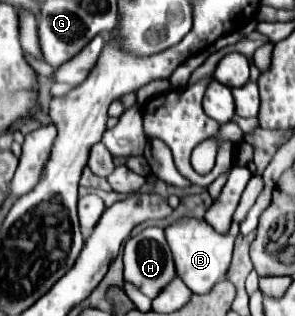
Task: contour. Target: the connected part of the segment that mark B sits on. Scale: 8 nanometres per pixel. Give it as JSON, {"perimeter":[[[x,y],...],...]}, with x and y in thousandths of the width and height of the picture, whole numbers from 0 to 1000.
{"perimeter":[[[614,690],[573,722],[559,722],[566,766],[586,797],[600,873],[654,918],[654,930],[702,930],[742,886],[763,880],[783,842],[797,747],[810,741],[810,709],[786,699],[776,741],[736,741],[695,696],[661,690]]]}

